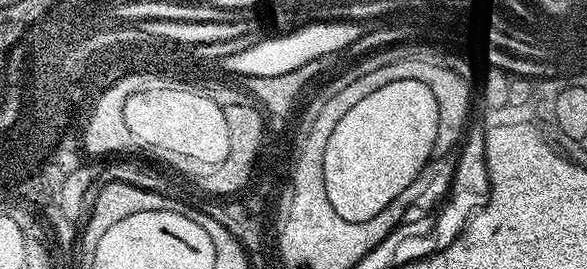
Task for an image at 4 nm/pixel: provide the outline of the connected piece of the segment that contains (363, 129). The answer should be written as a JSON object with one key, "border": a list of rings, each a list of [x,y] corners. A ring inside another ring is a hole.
{"border":[[[392,79],[384,87],[370,91],[370,95],[362,99],[338,120],[325,149],[325,185],[326,195],[330,199],[330,207],[342,215],[342,219],[365,221],[374,219],[382,207],[391,205],[425,165],[433,160],[432,148],[435,135],[438,133],[438,103],[426,83],[416,79]]]}

